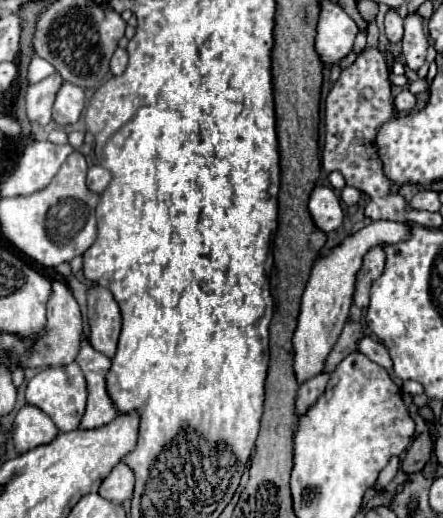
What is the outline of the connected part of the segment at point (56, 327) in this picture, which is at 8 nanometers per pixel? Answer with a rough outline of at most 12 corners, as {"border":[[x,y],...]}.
{"border":[[52,282],[46,334],[22,368],[74,362],[82,314],[70,288]]}

